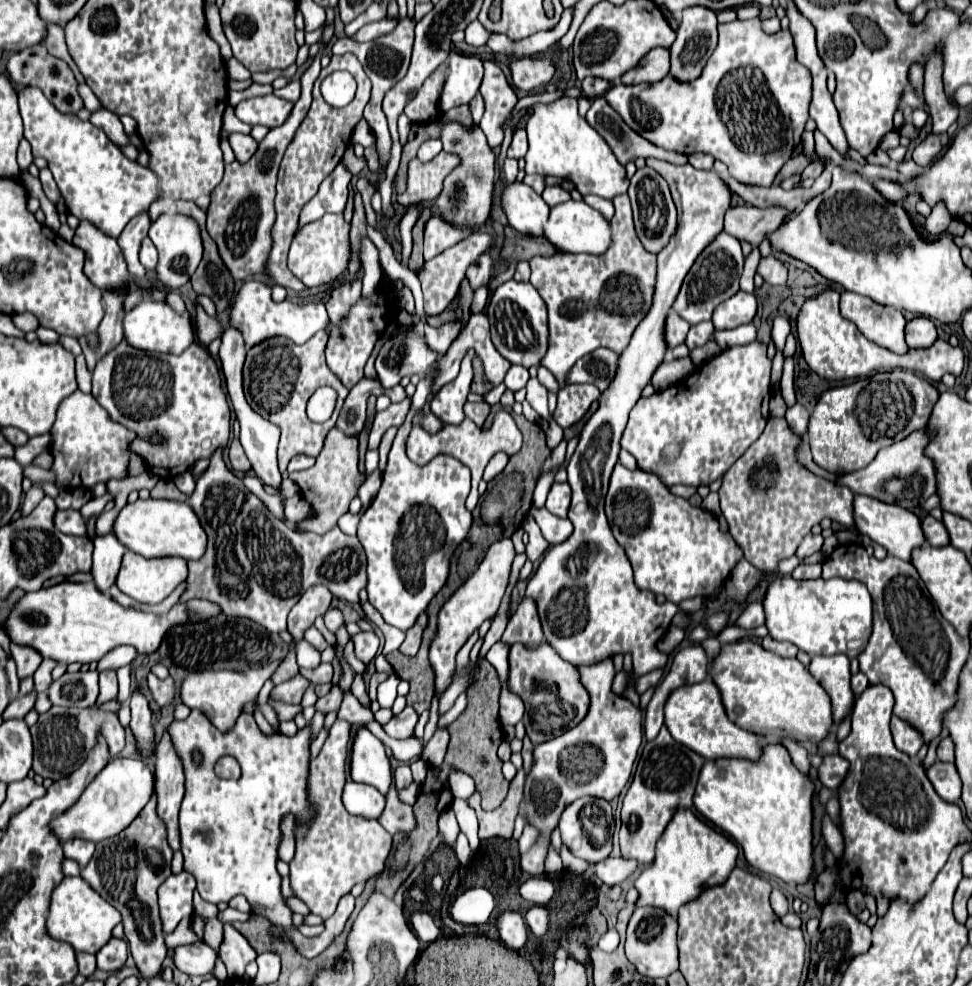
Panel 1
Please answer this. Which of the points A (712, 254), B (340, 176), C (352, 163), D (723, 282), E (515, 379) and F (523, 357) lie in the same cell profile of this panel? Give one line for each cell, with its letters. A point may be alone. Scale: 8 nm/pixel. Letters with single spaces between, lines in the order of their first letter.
A D
B
C
E
F

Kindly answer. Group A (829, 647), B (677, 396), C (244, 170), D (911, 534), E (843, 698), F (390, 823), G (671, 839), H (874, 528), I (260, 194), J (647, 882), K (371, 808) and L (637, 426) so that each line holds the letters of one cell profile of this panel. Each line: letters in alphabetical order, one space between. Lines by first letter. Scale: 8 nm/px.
A
B L
C I
D H
E
F
G J
K

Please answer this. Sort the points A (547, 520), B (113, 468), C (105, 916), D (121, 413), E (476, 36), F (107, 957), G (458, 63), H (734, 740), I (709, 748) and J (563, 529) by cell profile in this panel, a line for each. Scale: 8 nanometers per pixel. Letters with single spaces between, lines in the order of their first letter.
A J
B
C
D
E
F
G
H I

